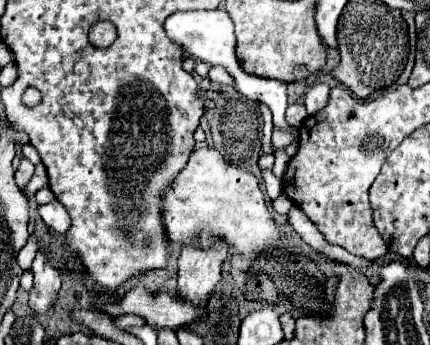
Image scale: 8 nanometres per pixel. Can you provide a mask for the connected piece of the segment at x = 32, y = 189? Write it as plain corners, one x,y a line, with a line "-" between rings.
37,165
35,167
35,175
31,177
27,189
23,189
23,193
29,197
29,195
35,195
41,187
47,187
47,171
43,169
43,165

